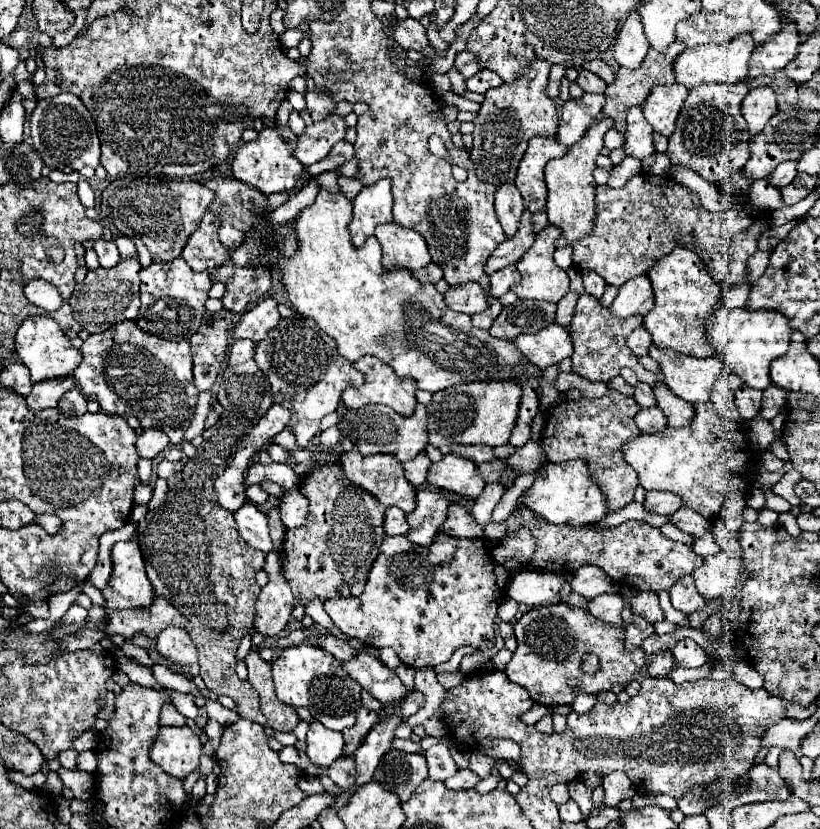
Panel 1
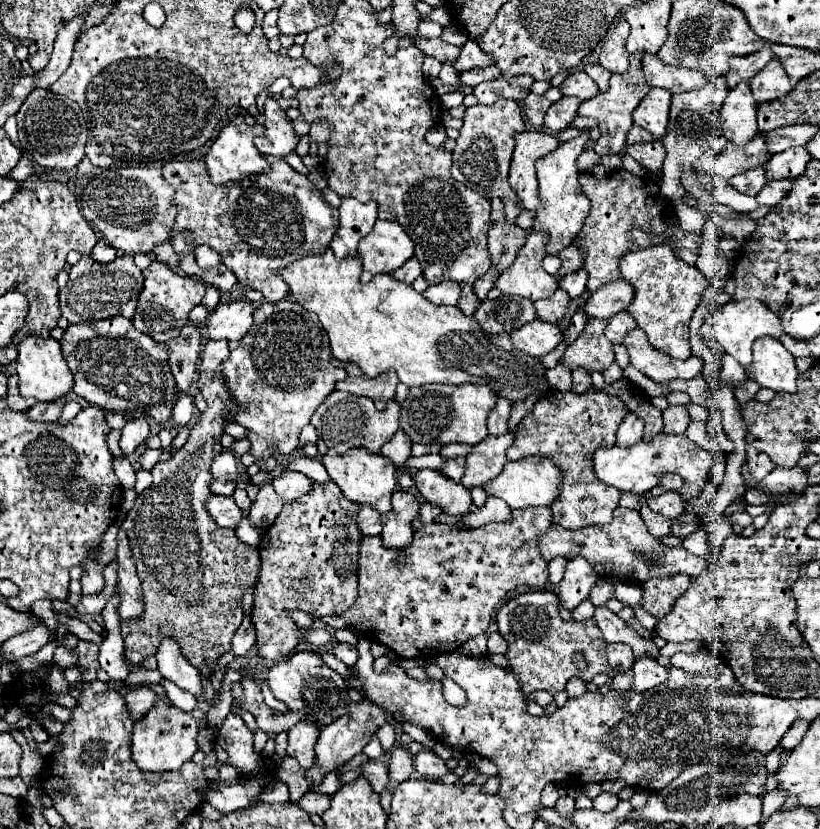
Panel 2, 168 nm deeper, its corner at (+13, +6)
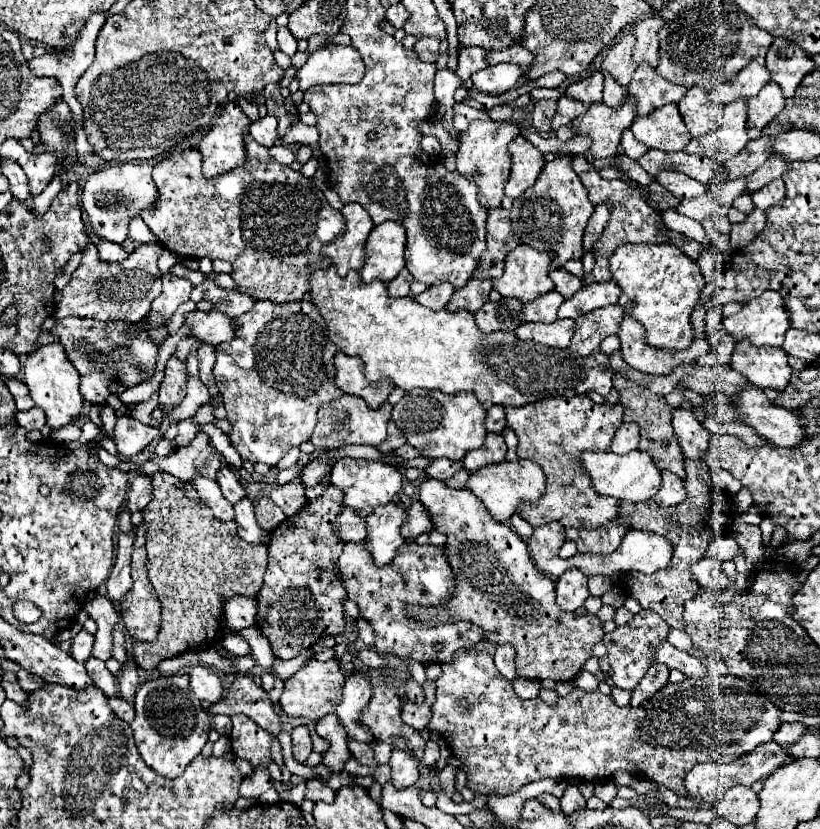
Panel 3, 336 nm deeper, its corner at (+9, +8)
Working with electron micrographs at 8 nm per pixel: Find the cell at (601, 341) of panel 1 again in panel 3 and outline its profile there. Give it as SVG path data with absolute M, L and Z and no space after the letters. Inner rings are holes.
M555 290L547 292L547 294L539 296L537 300L523 304L521 320L523 322L547 322L547 324L555 322L557 320L557 310L563 304L563 300L565 298L561 294L557 294Z

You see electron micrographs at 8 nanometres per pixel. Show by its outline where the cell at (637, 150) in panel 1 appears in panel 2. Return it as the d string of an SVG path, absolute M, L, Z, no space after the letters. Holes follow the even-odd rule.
M649 142L649 144L627 144L623 154L633 156L641 166L645 166L651 172L661 170L663 166L663 158L665 158L665 150L661 146L661 142Z

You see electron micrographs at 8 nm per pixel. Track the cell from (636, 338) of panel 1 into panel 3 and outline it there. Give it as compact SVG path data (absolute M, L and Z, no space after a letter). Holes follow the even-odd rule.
M619 304L601 310L591 310L589 314L581 314L581 318L575 320L575 334L569 350L581 356L591 354L603 338L617 334L623 316L625 310Z

